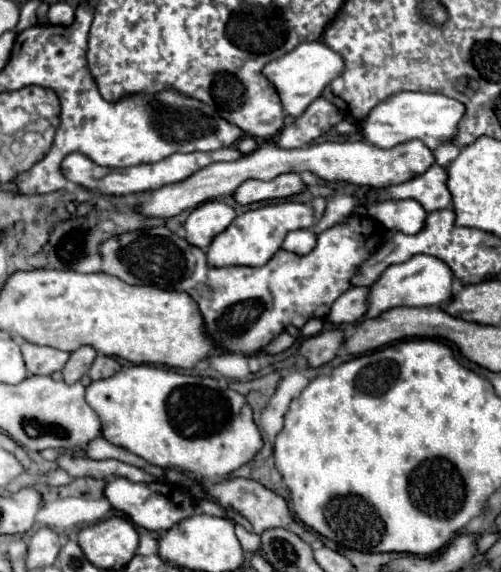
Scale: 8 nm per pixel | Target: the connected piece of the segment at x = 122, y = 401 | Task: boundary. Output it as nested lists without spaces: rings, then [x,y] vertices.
[[[124,365],[116,375],[92,381],[92,385],[86,387],[86,401],[100,417],[106,441],[162,469],[190,473],[200,483],[212,483],[216,477],[230,475],[262,449],[262,437],[246,399],[232,389],[220,389],[218,381],[210,377],[184,375],[152,365]]]

